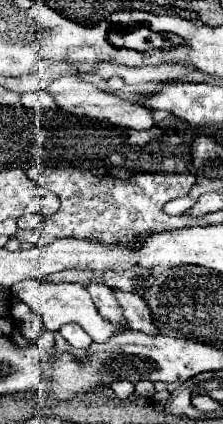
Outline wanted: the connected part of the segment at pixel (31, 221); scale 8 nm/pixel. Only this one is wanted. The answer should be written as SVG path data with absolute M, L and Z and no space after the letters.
M23 215L17 219L17 225L19 225L19 229L33 229L33 227L41 227L43 221L45 219L39 215Z

